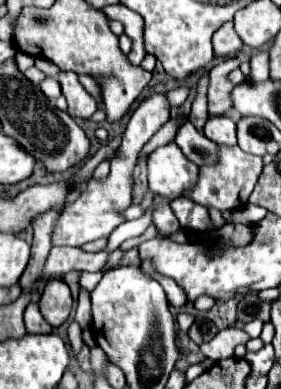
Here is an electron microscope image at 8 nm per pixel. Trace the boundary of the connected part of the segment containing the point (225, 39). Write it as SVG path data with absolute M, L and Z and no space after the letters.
M226 22L224 26L220 26L214 32L212 44L214 44L214 54L216 56L230 56L230 54L236 54L242 48L242 40L236 34L232 22Z

